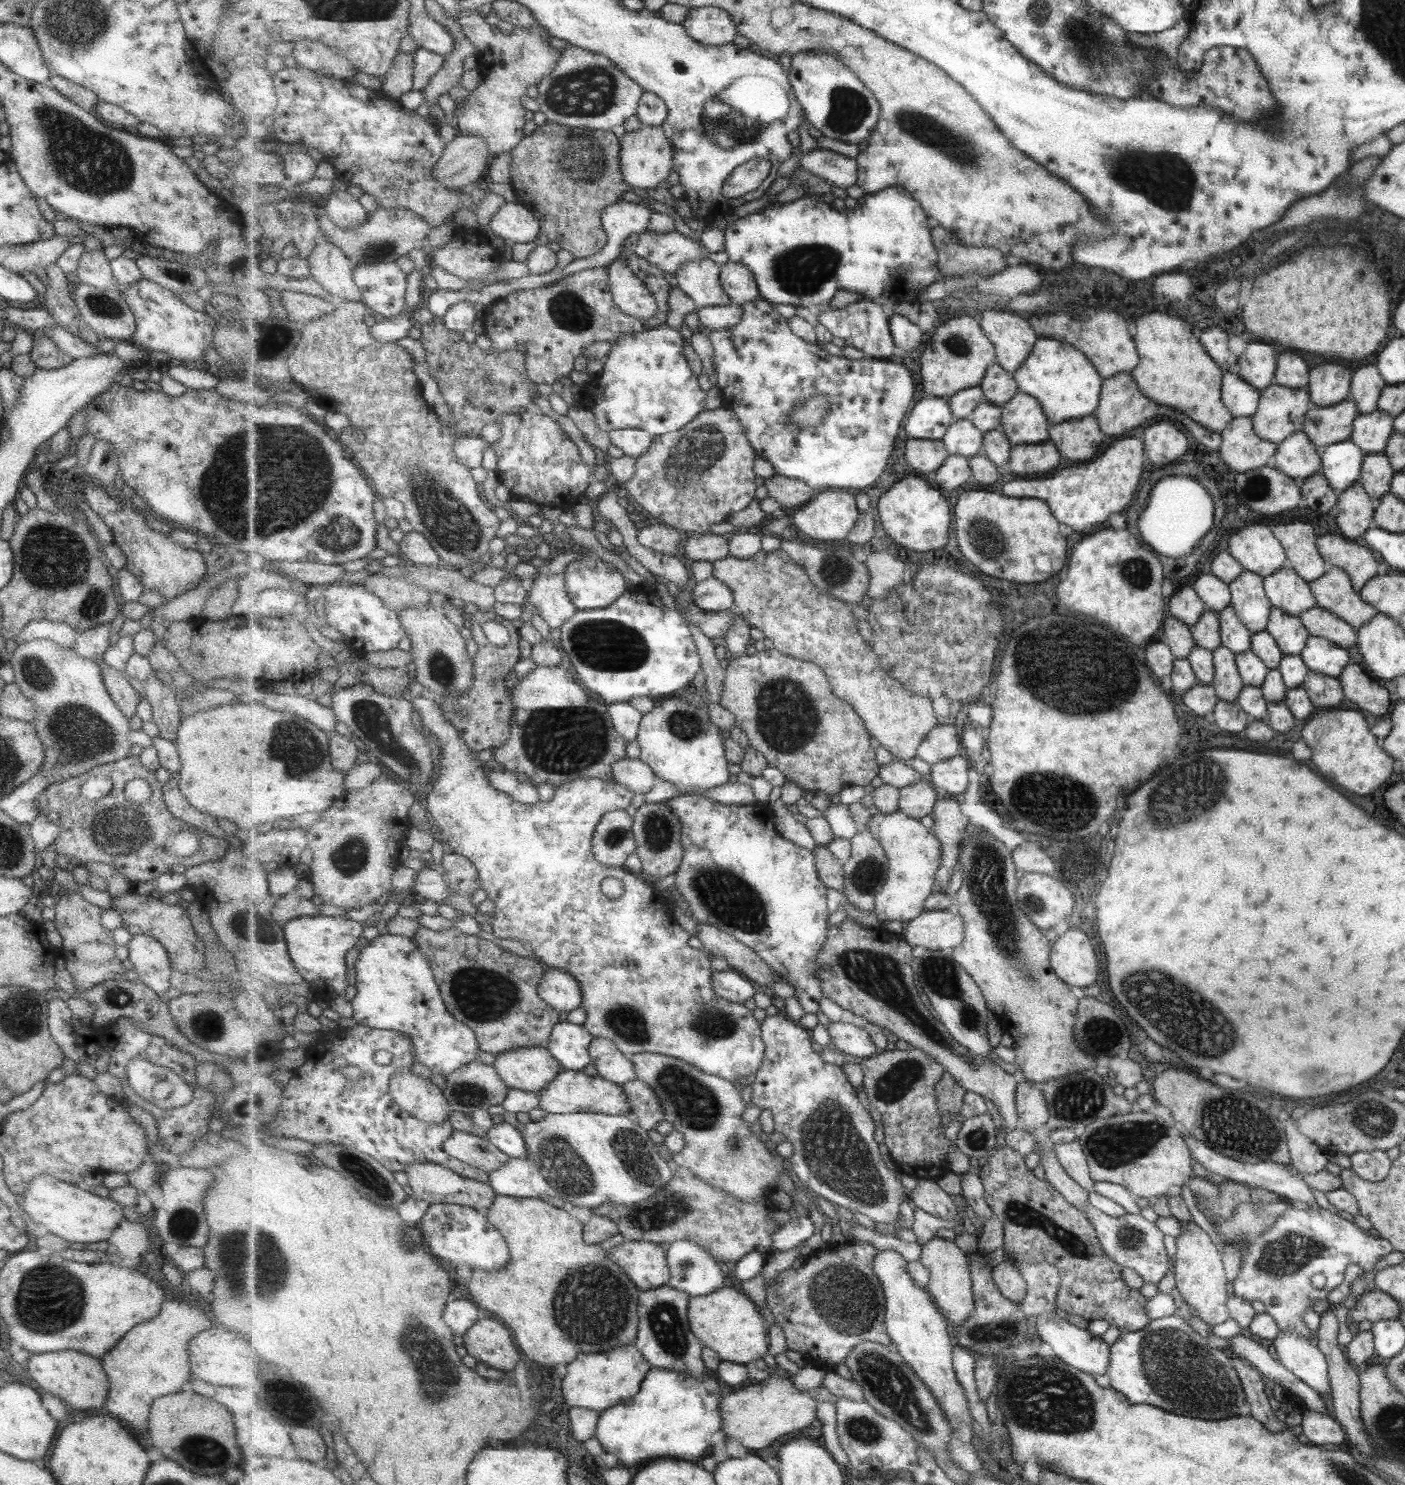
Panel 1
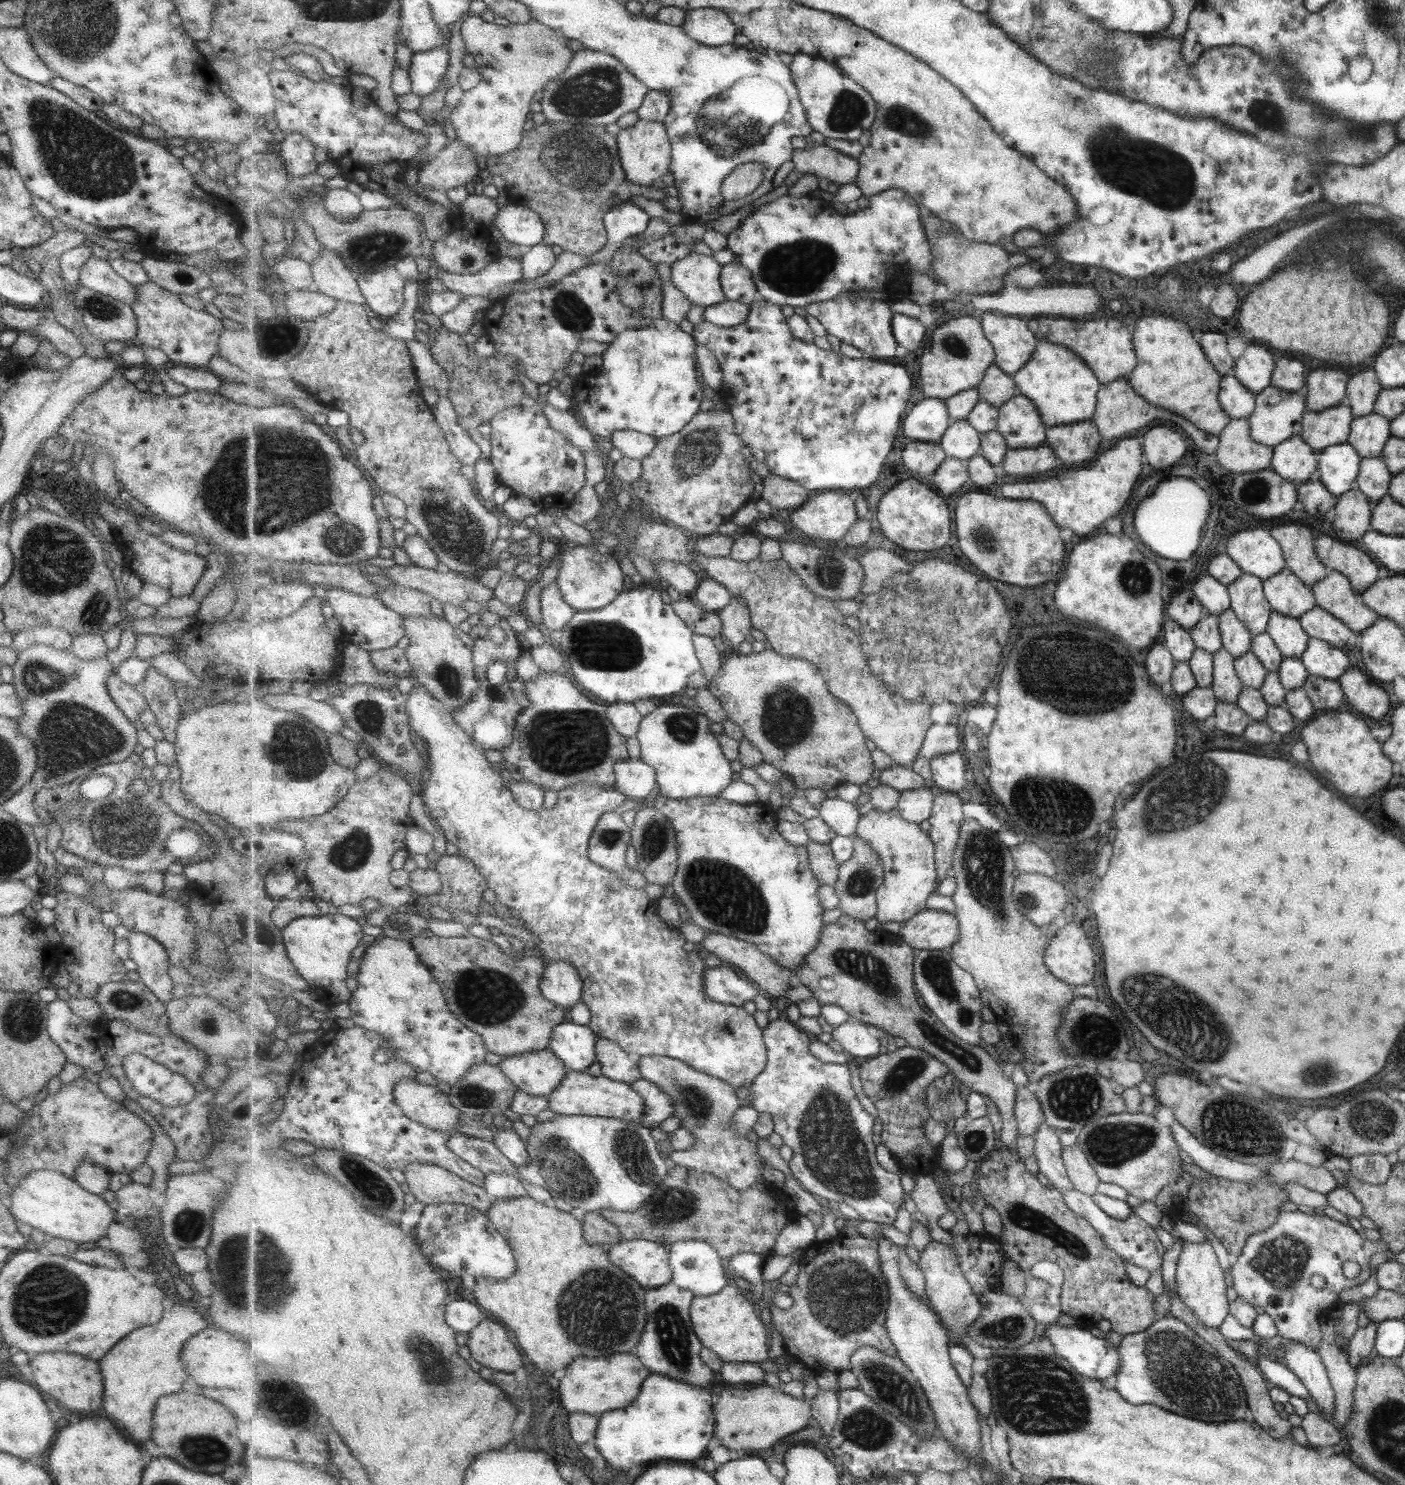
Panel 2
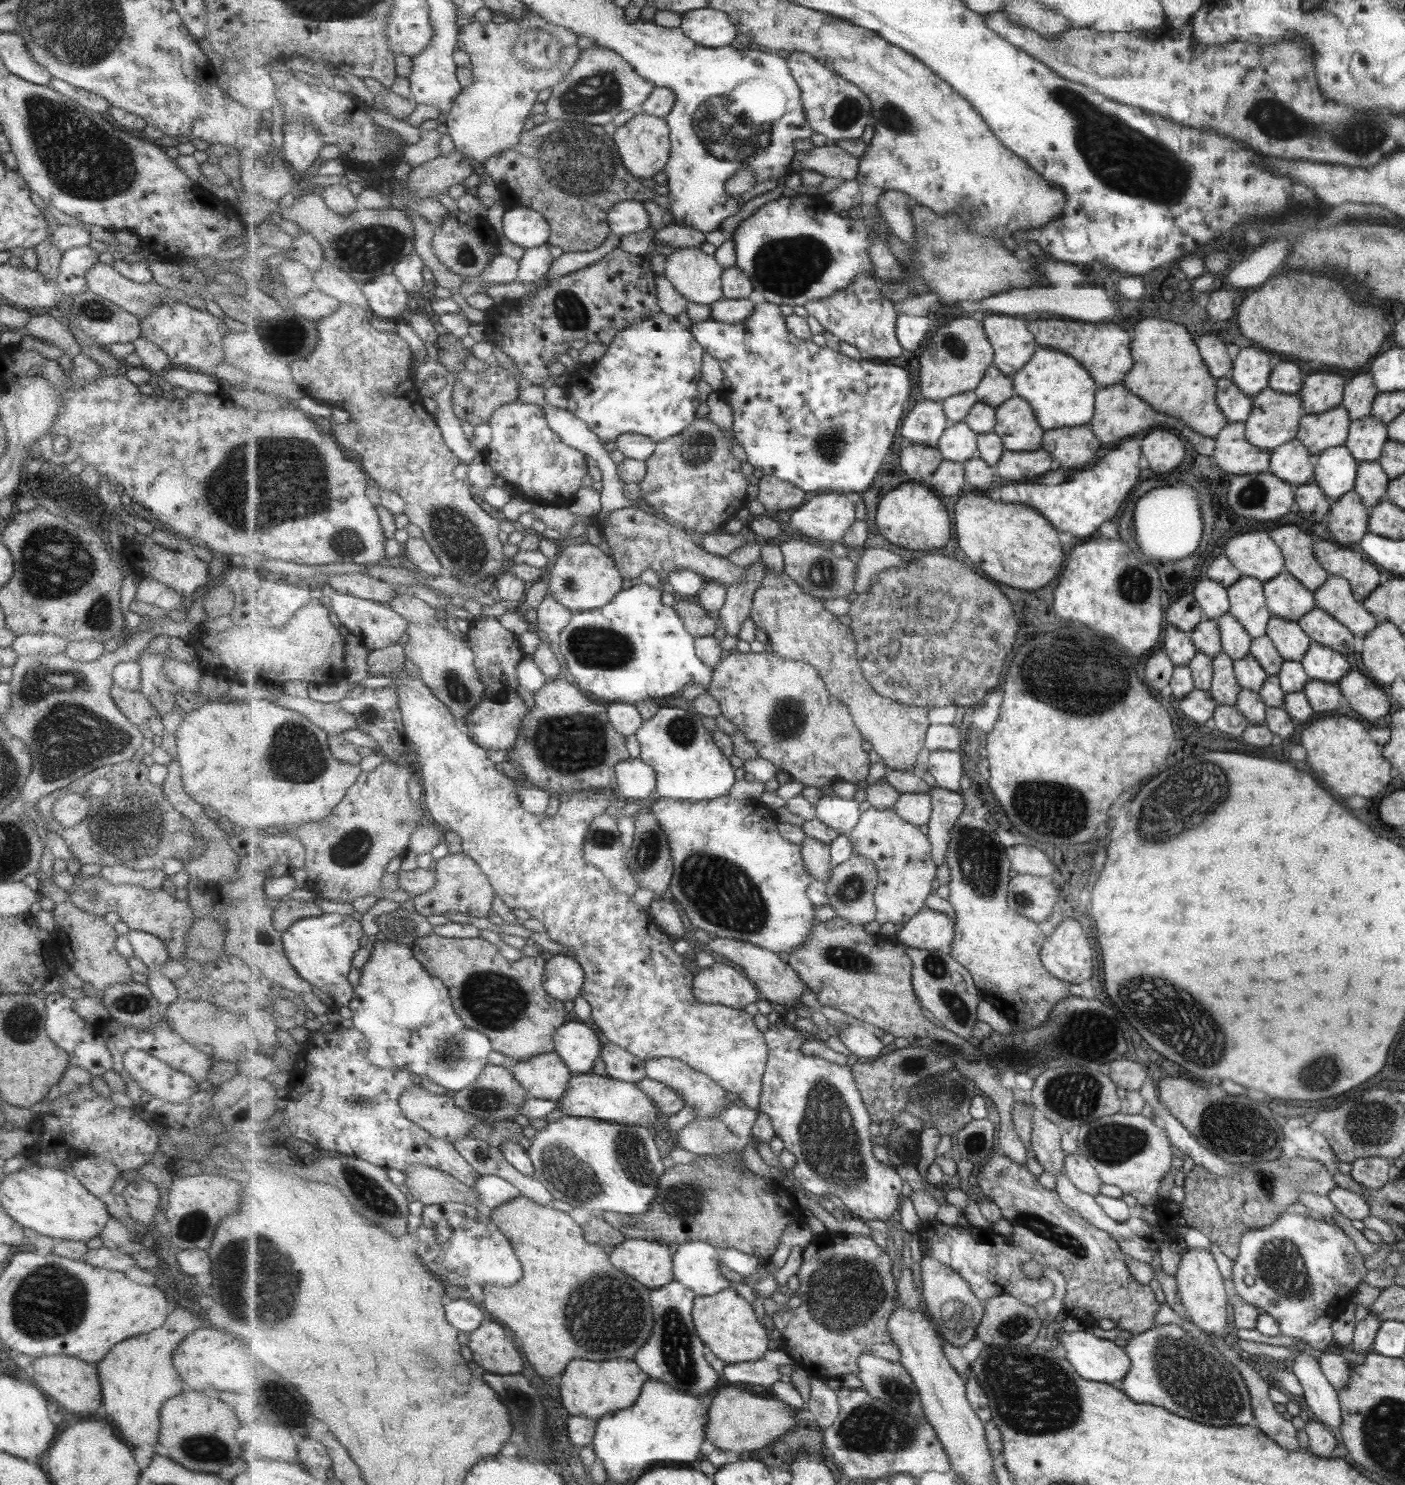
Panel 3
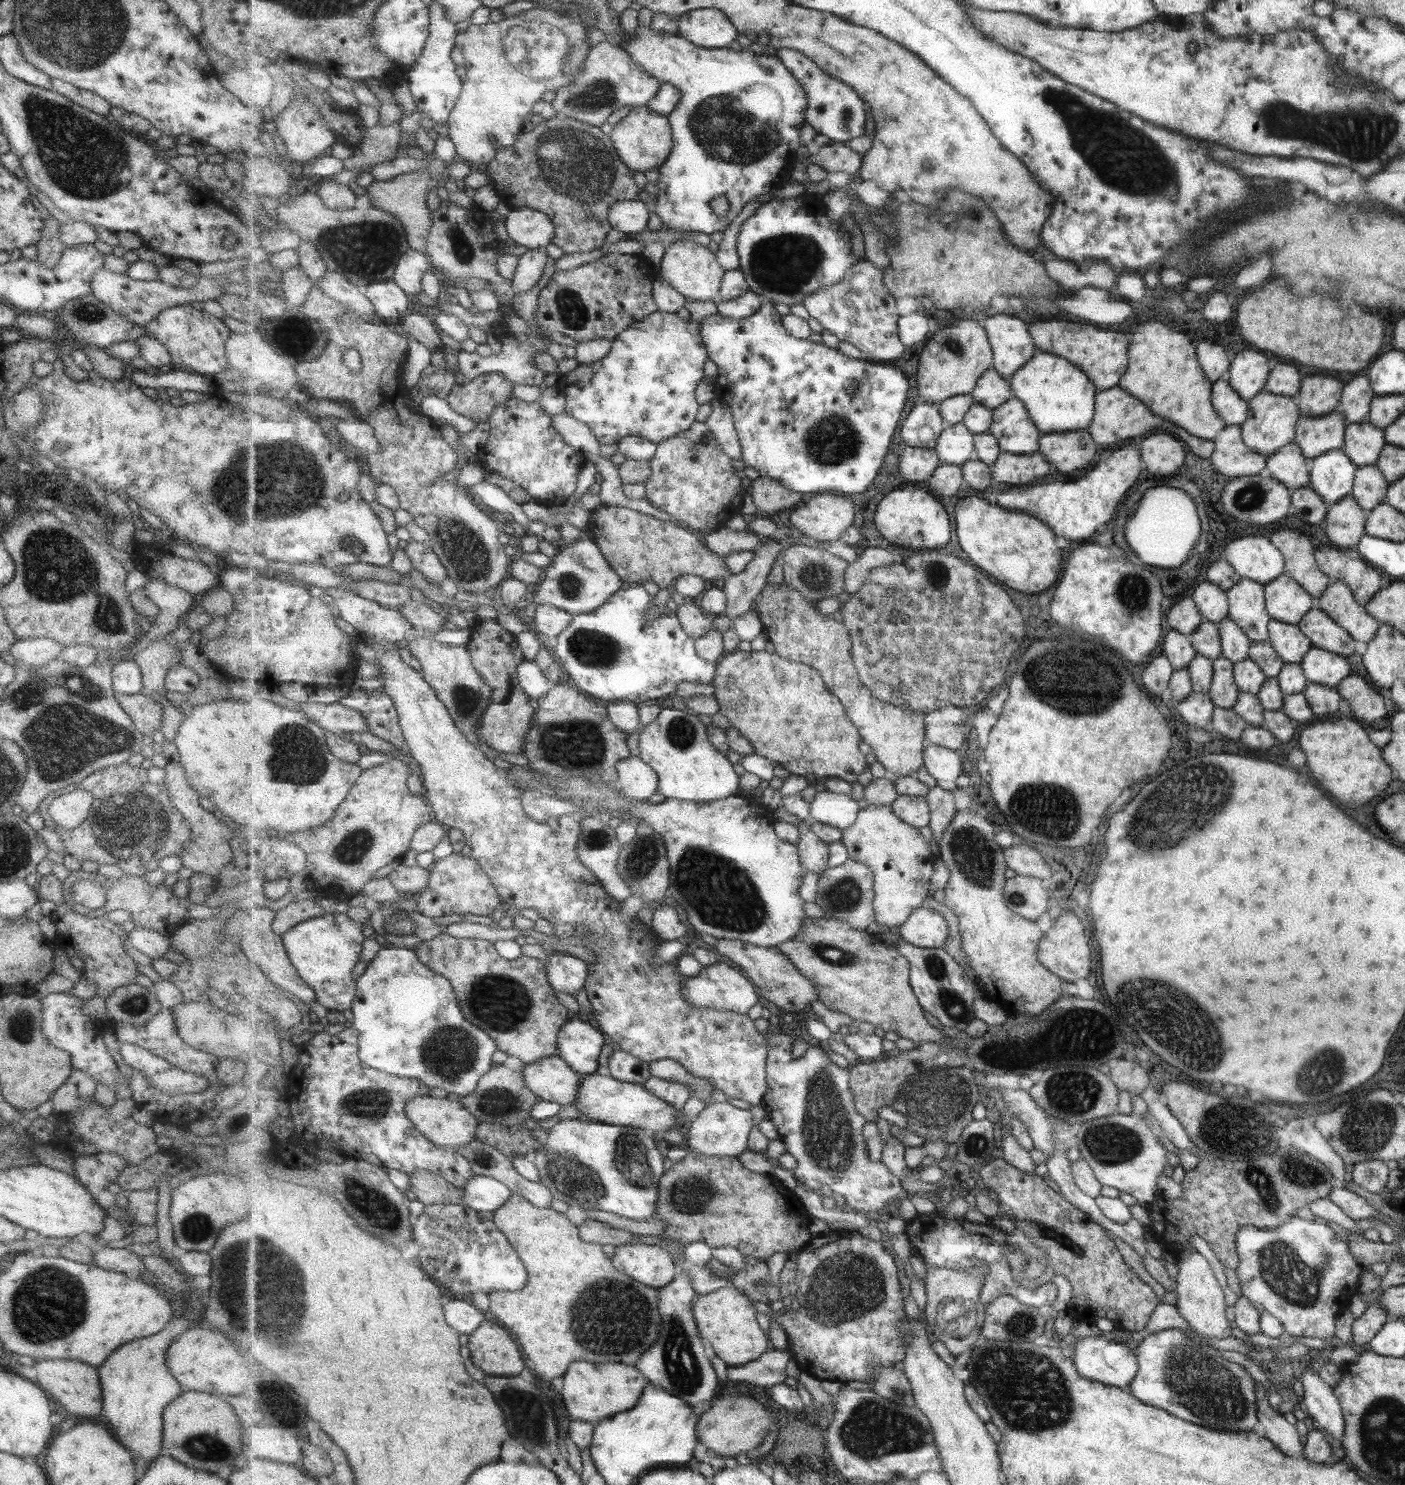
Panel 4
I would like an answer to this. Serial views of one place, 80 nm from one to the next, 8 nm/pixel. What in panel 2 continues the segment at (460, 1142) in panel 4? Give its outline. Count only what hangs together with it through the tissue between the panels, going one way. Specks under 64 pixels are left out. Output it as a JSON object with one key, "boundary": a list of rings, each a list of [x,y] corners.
{"boundary":[[[408,1078],[398,1082],[394,1095],[407,1116],[428,1126],[433,1132],[458,1132],[461,1112],[453,1106],[448,1093]]]}

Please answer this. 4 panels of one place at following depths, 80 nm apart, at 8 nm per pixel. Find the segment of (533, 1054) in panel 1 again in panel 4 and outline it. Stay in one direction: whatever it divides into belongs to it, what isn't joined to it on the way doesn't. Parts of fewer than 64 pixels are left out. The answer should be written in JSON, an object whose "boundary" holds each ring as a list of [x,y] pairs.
{"boundary":[[[559,1055],[528,1064],[522,1070],[527,1086],[546,1101],[573,1104],[582,1079]]]}

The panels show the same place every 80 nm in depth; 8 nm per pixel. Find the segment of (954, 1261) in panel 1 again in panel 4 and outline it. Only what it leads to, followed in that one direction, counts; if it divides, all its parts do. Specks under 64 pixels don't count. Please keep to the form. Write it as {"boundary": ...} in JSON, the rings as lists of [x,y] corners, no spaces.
{"boundary":[[[926,1268],[924,1284],[927,1301],[923,1317],[933,1337],[945,1343],[955,1356],[969,1350],[971,1344],[983,1335],[986,1305],[980,1298],[980,1288],[985,1279],[980,1277],[980,1271],[970,1275],[954,1269]]]}

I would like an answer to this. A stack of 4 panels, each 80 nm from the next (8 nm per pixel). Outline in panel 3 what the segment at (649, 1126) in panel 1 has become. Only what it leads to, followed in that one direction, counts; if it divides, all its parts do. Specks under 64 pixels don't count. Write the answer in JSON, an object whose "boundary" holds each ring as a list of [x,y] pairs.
{"boundary":[[[647,1077],[640,1080],[636,1085],[654,1099],[655,1106],[658,1106],[658,1114],[666,1120],[674,1117],[686,1106],[684,1098],[662,1082]]]}

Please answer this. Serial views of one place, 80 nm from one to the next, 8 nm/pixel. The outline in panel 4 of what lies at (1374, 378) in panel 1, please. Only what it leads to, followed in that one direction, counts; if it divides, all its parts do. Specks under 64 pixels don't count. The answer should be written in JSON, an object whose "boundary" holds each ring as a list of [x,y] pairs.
{"boundary":[[[1359,376],[1343,385],[1340,412],[1346,424],[1366,420],[1370,412],[1370,402],[1375,397],[1370,380]]]}

